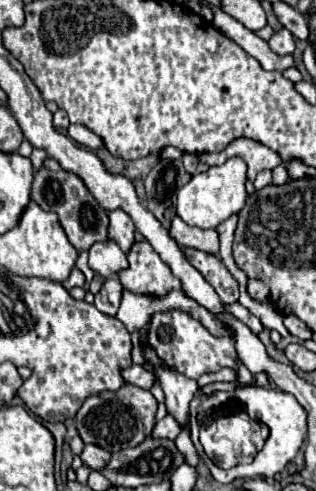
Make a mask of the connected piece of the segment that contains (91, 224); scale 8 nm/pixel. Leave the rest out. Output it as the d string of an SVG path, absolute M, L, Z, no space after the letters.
M47 158L43 166L35 172L31 184L31 200L37 202L43 210L55 212L59 216L59 222L69 242L77 250L89 250L95 242L107 240L107 212L97 204L97 200L93 200L89 188L85 188L85 182L77 174L65 172L61 164L57 164L57 160Z

